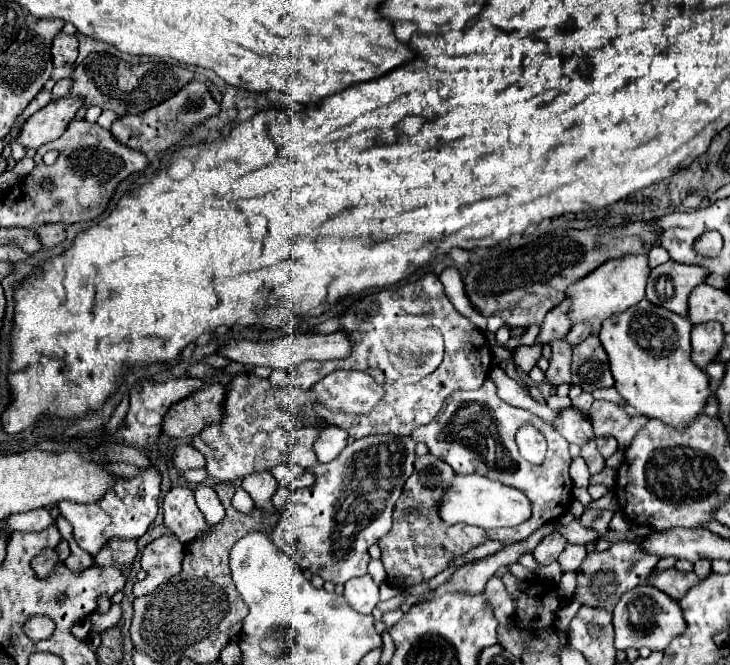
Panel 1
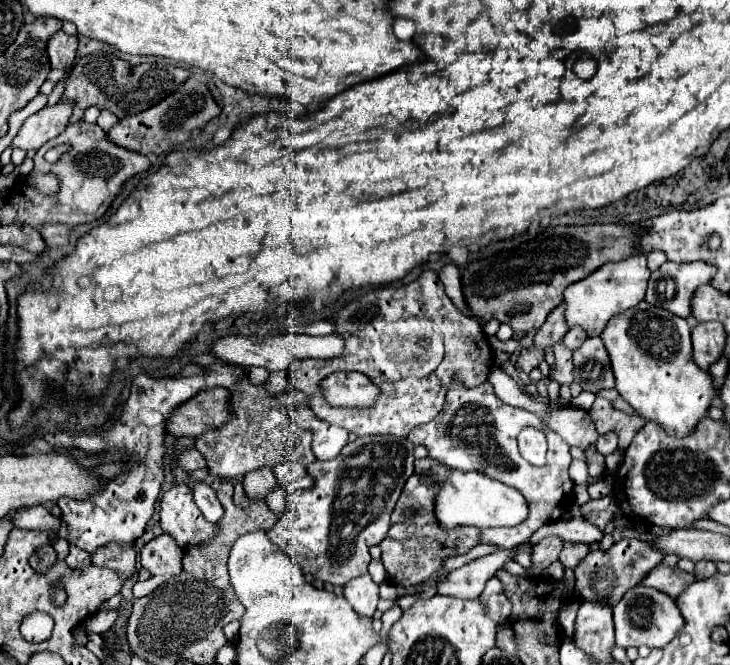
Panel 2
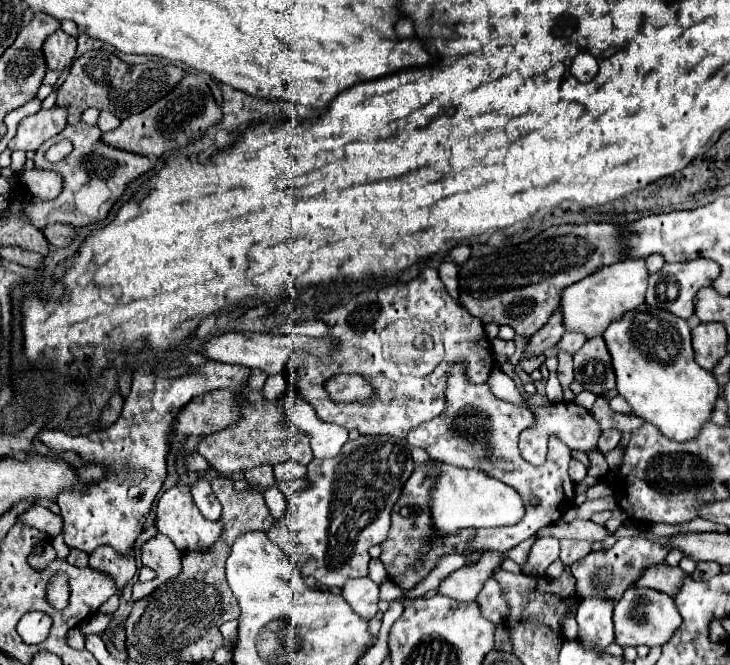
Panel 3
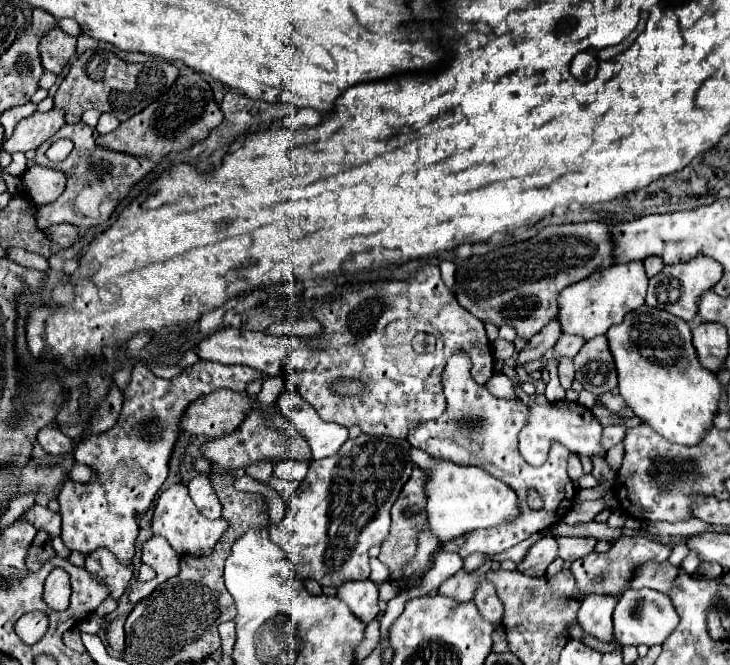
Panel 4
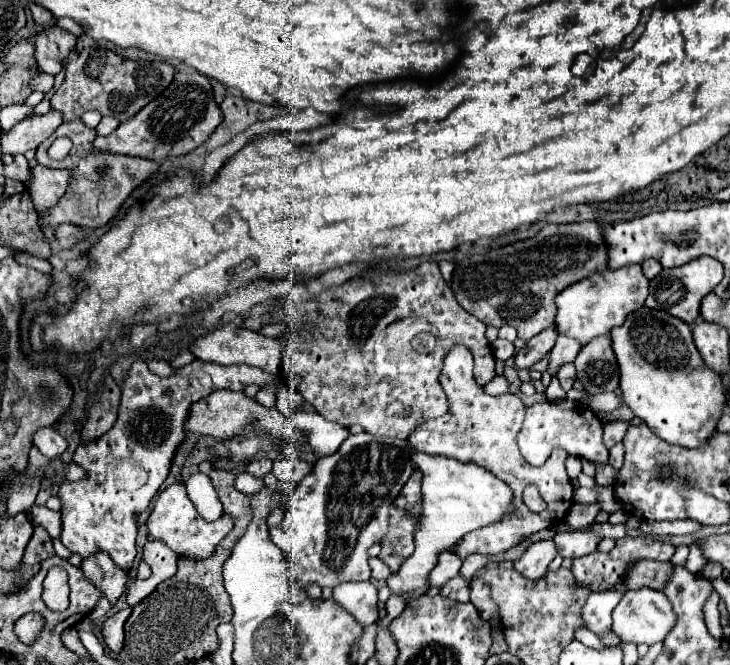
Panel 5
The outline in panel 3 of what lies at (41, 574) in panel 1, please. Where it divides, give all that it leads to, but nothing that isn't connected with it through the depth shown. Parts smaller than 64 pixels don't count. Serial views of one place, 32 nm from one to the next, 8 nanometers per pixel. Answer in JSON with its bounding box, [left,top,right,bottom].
[28,540,56,570]

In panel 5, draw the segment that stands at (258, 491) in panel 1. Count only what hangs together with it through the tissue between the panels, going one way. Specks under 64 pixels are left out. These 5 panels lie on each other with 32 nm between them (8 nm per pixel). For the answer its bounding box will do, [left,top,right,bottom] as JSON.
[246,458,272,478]

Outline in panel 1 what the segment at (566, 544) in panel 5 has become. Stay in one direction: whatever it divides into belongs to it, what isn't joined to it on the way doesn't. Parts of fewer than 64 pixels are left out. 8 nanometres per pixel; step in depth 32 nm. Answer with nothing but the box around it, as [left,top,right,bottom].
[558,544,586,572]

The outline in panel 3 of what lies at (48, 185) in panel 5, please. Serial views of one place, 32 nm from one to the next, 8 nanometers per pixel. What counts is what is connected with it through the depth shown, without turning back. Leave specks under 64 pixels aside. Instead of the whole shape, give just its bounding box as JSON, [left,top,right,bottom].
[22,170,62,200]

